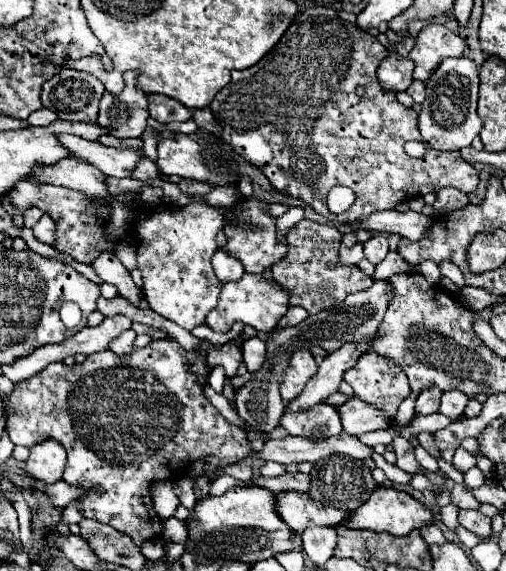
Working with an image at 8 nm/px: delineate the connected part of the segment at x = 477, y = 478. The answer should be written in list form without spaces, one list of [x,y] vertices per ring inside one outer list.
[[[477,465],[471,467],[469,471],[465,471],[465,483],[467,483],[469,487],[481,487],[481,485],[485,483],[483,471],[481,471]]]

